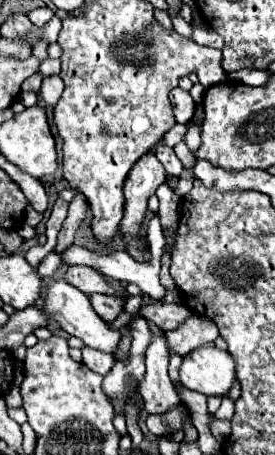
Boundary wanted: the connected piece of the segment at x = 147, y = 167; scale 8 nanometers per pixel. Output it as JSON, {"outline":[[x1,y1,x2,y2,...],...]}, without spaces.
{"outline":[[145,154,137,160,137,164,131,168,125,186,123,186,123,196,125,196,125,206,123,206,123,220,119,224,119,236,127,246,127,254,137,260,137,262,149,262,151,254,147,248,143,248,143,220,147,218,147,200,149,196,155,194,155,190,167,180,163,164,155,158,155,154]]}

